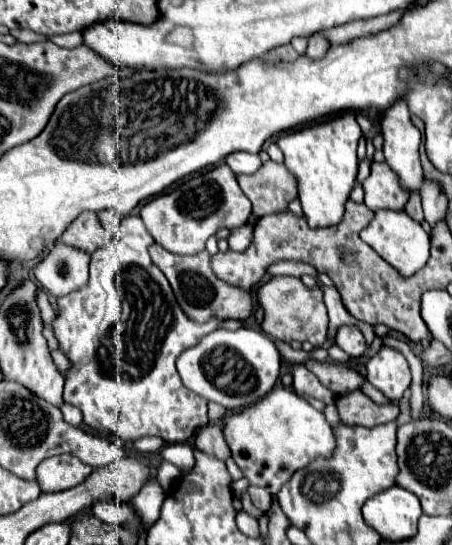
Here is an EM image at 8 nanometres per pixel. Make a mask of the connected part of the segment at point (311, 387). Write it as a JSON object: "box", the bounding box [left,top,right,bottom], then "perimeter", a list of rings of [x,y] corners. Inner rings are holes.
{"box":[288,365,336,405],"perimeter":[[[288,365],[288,369],[290,369],[292,377],[294,377],[292,387],[294,387],[294,393],[296,395],[300,395],[300,397],[306,397],[308,395],[308,397],[314,397],[314,399],[324,401],[326,405],[330,405],[330,403],[336,401],[336,393],[330,391],[328,387],[324,387],[316,379],[316,375],[312,375],[304,365]]]}

